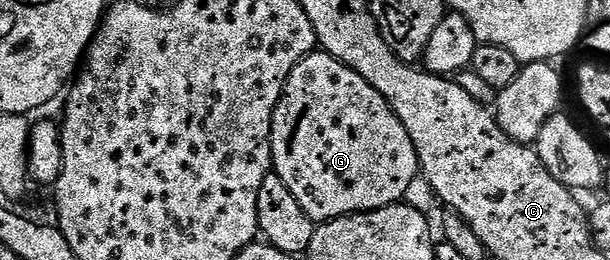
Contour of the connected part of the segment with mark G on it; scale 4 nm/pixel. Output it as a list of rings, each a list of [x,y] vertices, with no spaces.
[[[322,50],[308,54],[301,62],[297,62],[297,66],[289,74],[287,85],[283,88],[283,96],[275,108],[271,123],[271,166],[274,175],[279,176],[281,182],[285,182],[285,186],[289,186],[289,190],[293,194],[293,198],[297,198],[301,210],[305,210],[309,219],[316,222],[336,220],[342,216],[353,216],[356,212],[372,212],[390,204],[400,203],[404,199],[409,184],[421,172],[417,150],[413,146],[413,138],[409,138],[409,130],[405,130],[405,126],[401,126],[397,114],[389,106],[386,98],[373,86],[369,86],[369,82],[365,82],[365,78],[361,78],[361,74],[357,74],[352,68],[345,66],[340,60]]]

